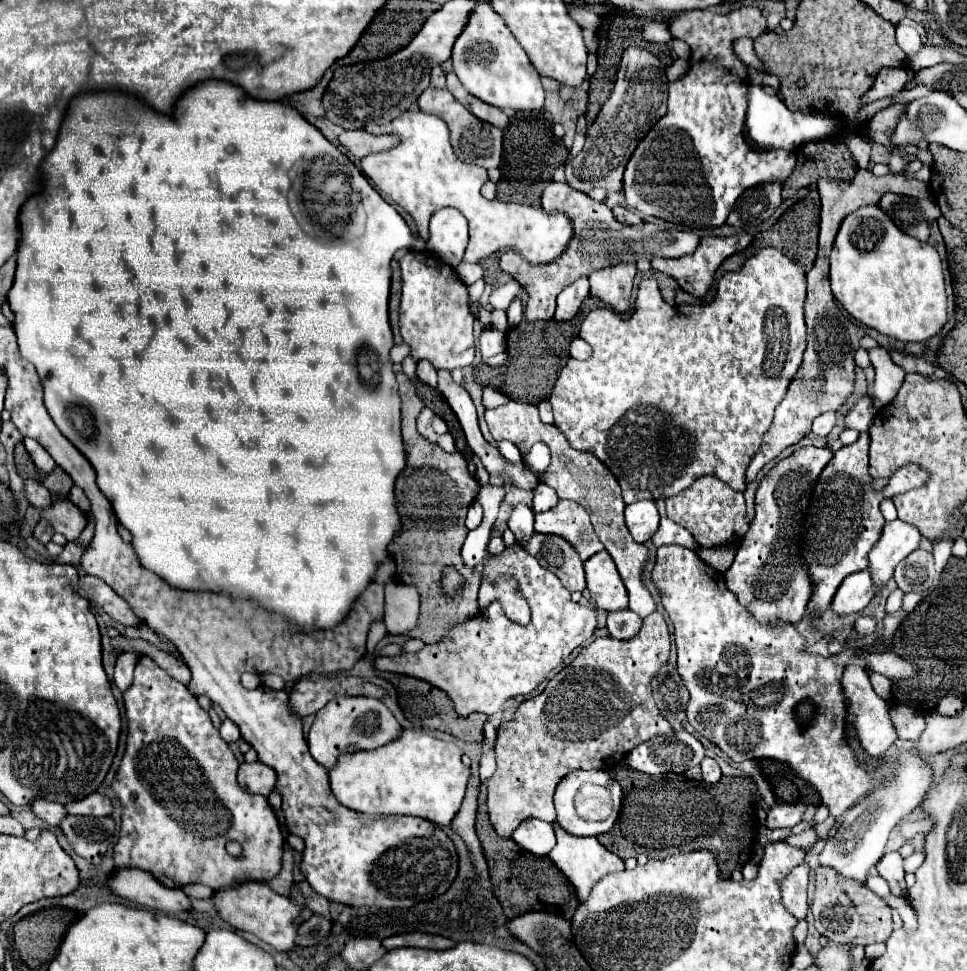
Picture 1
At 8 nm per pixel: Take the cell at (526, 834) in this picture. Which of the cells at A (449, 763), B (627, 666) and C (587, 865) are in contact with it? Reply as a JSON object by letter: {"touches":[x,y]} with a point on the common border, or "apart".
{"A":"apart","B":{"touches":[528,818]},"C":{"touches":[556,839]}}

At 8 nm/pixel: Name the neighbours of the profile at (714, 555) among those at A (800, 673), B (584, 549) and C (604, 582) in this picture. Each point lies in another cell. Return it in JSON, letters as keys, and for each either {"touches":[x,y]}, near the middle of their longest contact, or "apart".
{"A":{"touches":[708,564]},"B":"apart","C":"apart"}

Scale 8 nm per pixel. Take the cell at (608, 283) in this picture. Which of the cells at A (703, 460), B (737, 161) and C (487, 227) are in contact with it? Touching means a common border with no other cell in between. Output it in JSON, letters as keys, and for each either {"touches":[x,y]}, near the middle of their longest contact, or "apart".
{"A":{"touches":[621,312]},"B":"apart","C":"apart"}

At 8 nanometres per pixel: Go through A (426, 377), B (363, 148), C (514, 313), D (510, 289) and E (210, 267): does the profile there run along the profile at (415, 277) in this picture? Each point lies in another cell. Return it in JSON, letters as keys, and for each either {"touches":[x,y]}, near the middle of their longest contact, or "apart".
{"A":{"touches":[429,362]},"B":"apart","C":"apart","D":"apart","E":{"touches":[415,250]}}

